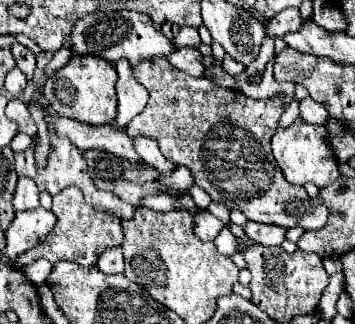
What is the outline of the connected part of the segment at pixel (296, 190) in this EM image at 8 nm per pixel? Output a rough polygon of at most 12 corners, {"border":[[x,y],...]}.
{"border":[[162,55],[130,137],[156,139],[212,201],[250,221],[322,229],[270,137],[284,93],[252,99]]}

